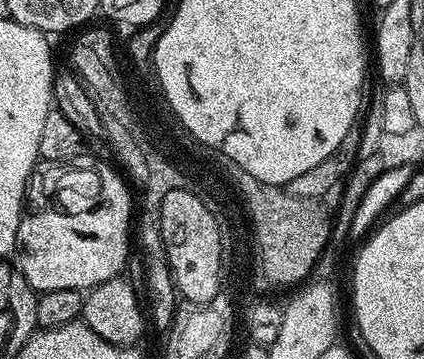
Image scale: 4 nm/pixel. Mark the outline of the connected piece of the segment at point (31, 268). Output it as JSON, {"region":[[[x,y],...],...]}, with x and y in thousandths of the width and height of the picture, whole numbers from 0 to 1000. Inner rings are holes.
{"region":[[[191,437],[156,454],[106,451],[66,501],[61,563],[47,604],[42,657],[42,755],[87,816],[127,805],[205,813],[276,774],[295,752],[302,694],[302,630],[311,621],[311,554],[283,487],[236,443]]]}

